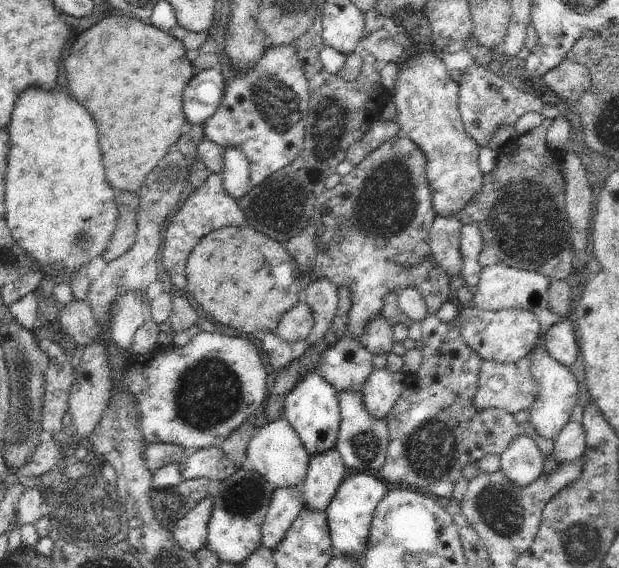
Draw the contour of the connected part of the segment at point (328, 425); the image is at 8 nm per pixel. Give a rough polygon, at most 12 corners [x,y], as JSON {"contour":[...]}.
{"contour":[[317,370],[286,397],[283,418],[310,456],[336,448],[338,392]]}

